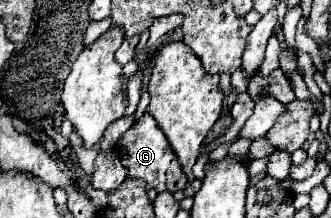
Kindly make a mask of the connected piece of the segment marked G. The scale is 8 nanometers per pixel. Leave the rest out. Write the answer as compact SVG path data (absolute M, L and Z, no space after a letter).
M144 115L142 119L134 121L134 125L120 137L120 159L122 165L128 169L130 177L138 177L144 179L148 183L148 187L156 189L158 193L162 191L182 191L186 187L186 175L182 173L182 167L174 155L174 151L170 149L164 133L160 131L160 127L156 125L156 121L150 115Z

